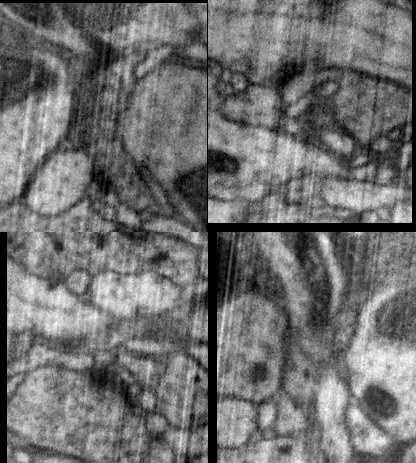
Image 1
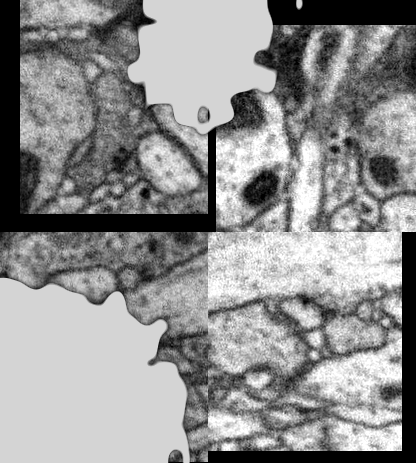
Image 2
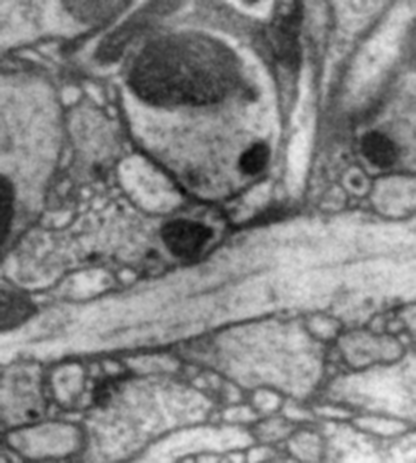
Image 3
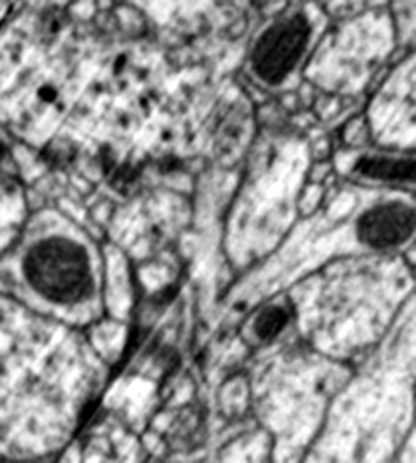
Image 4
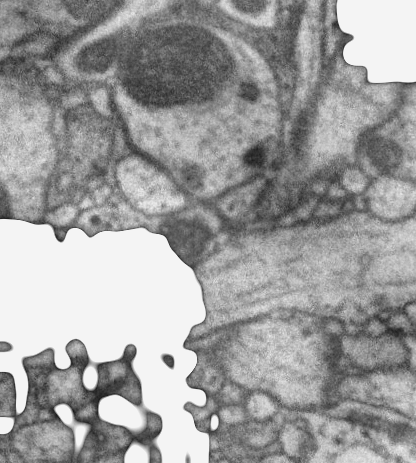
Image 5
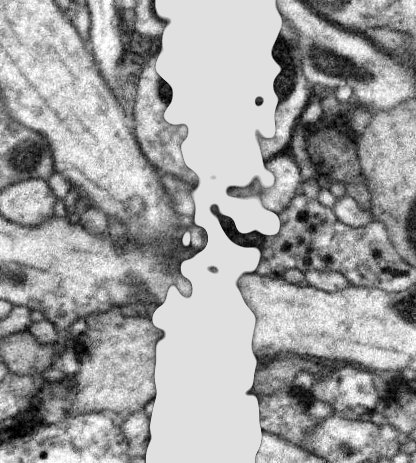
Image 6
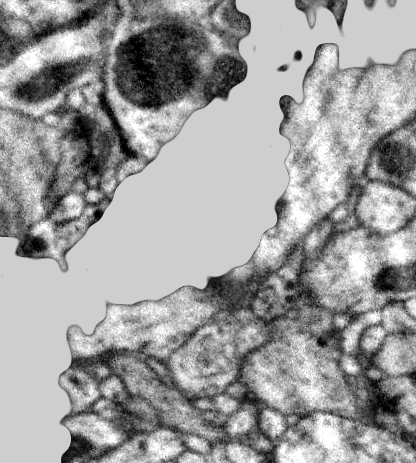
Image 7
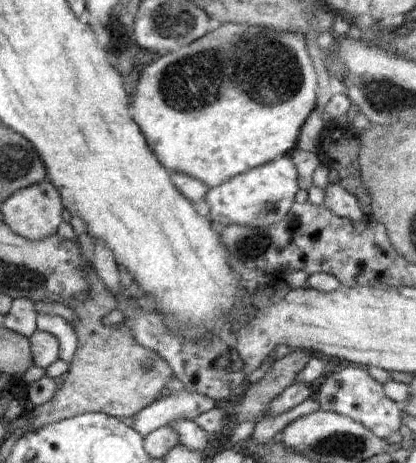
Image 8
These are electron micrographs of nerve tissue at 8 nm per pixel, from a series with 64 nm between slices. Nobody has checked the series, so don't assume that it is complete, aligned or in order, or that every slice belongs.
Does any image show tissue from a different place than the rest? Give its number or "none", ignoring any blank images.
4

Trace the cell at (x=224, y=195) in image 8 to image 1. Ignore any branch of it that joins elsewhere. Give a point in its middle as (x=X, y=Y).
(x=62, y=178)

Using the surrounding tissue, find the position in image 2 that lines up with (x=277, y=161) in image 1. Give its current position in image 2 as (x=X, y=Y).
(x=326, y=389)

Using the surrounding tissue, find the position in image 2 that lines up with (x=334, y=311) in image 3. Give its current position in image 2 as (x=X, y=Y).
(x=319, y=299)

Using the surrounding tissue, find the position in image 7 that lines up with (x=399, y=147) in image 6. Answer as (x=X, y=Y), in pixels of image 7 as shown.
(x=16, y=147)

